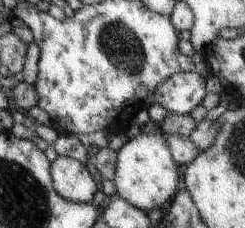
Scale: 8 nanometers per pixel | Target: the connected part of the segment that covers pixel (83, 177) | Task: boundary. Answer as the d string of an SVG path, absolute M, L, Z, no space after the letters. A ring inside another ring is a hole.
M58 156L51 162L54 188L62 198L74 202L91 202L98 184L81 160Z

